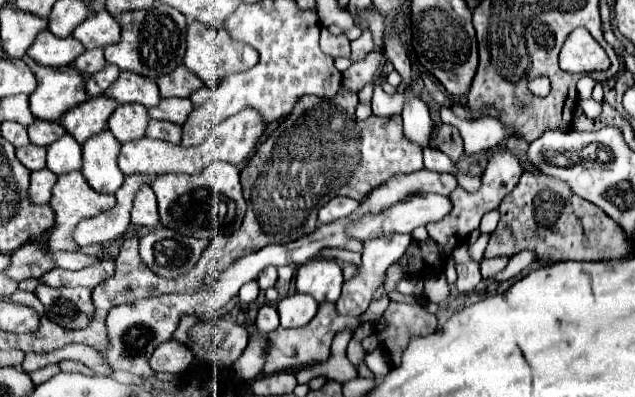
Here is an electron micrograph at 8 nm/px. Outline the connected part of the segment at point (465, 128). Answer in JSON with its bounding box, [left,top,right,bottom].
[440,107,515,156]

